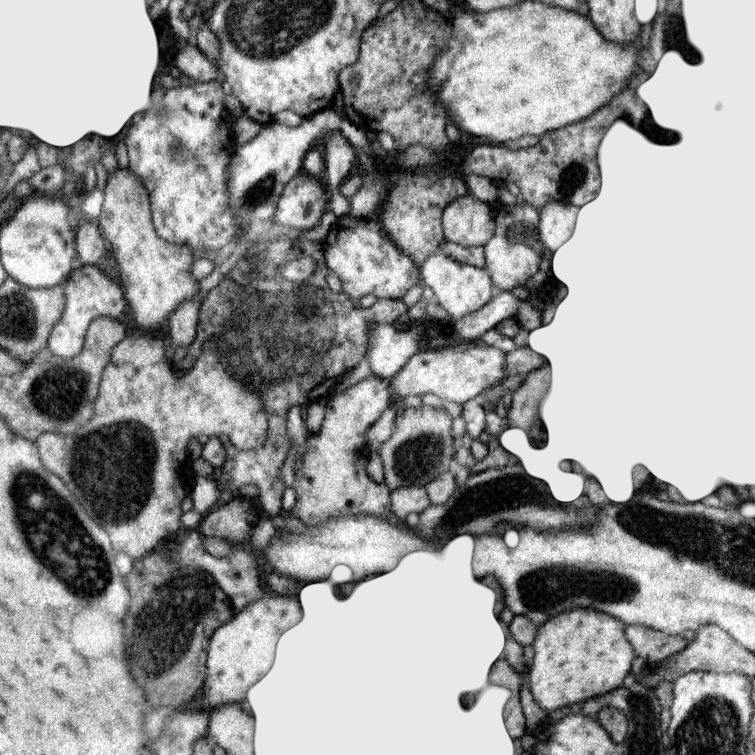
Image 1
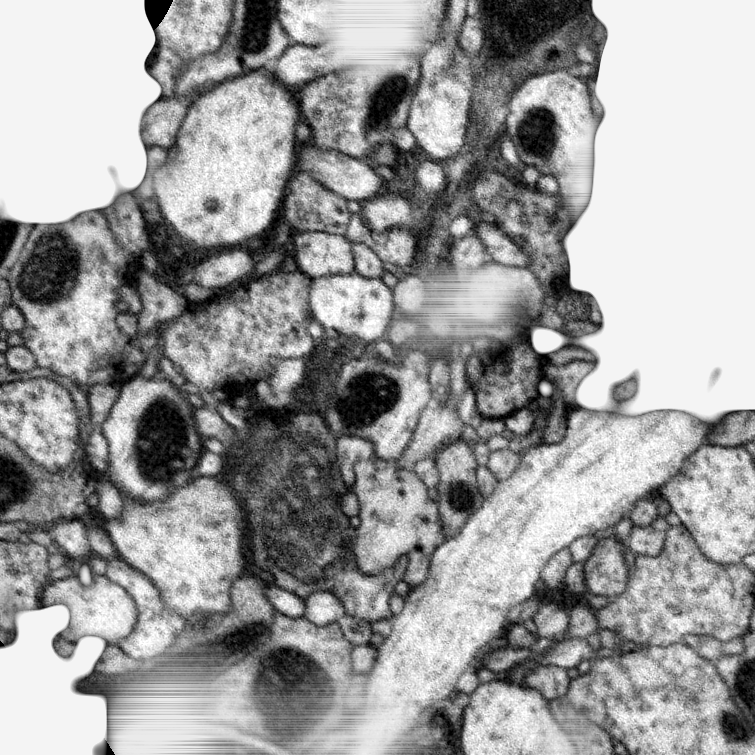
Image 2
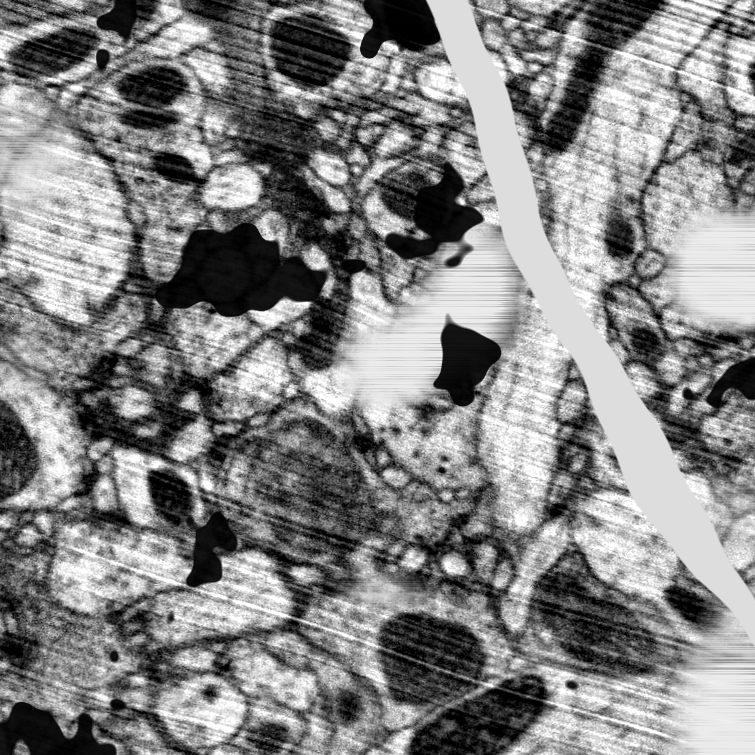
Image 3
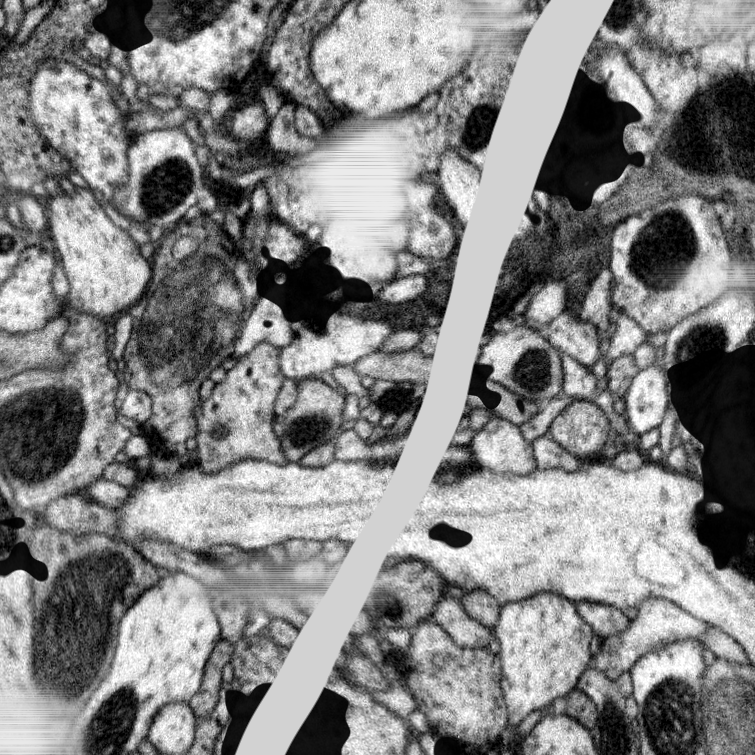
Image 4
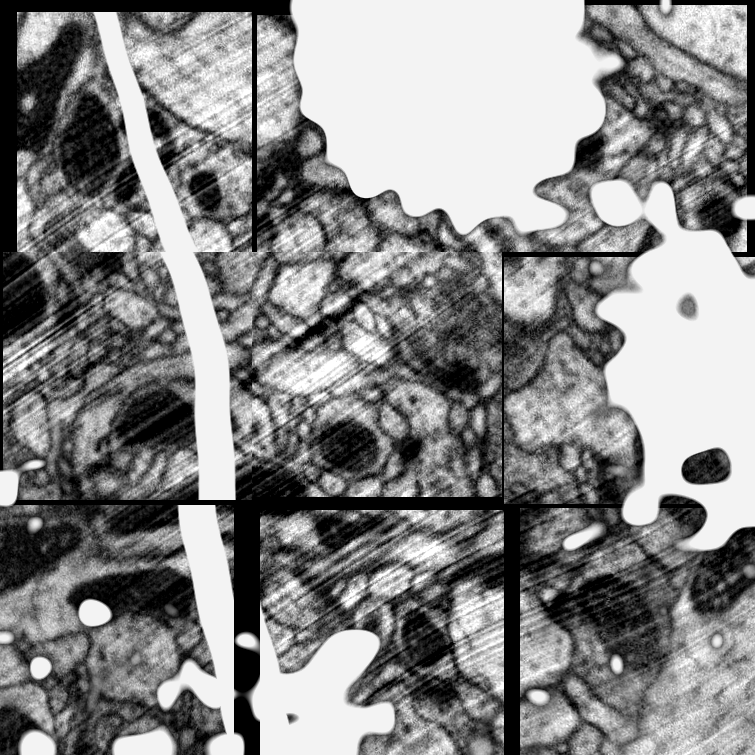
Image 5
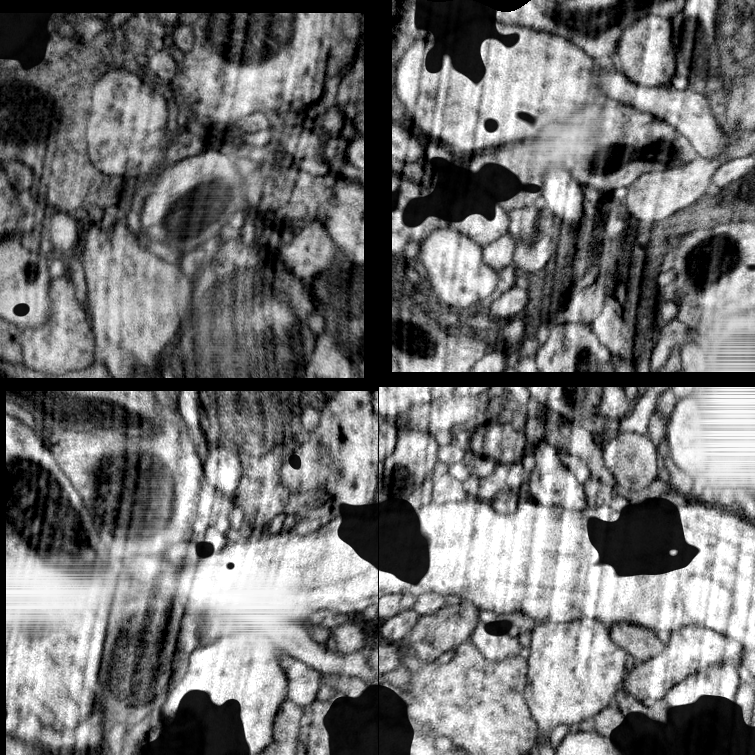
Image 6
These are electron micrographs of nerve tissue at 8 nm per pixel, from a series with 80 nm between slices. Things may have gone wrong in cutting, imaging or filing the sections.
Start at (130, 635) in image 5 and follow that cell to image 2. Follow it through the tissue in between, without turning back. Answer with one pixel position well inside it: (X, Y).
(721, 496)

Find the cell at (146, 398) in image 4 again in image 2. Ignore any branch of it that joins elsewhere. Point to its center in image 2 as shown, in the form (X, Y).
(323, 608)

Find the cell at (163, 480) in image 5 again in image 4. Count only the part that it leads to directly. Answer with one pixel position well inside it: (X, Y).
(500, 445)

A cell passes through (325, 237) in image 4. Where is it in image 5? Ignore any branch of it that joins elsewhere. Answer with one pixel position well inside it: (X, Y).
(298, 288)

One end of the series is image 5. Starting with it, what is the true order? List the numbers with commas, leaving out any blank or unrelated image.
5, 1, 3, 4, 6, 2

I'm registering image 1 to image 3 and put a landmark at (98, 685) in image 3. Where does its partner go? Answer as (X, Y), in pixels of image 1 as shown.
(56, 157)

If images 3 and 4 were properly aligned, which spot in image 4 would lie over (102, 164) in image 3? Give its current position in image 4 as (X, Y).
(467, 70)

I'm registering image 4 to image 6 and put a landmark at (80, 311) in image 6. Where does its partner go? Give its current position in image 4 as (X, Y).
(51, 279)

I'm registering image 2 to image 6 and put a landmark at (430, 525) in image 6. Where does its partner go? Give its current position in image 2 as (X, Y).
(521, 496)

